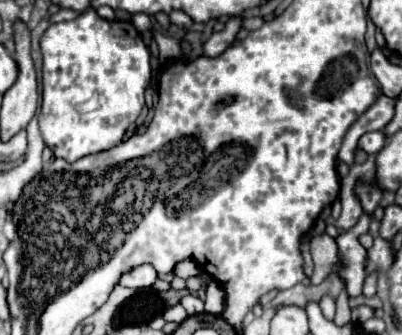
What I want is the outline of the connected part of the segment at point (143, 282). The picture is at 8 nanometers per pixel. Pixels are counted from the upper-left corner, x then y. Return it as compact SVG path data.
M140 265L140 267L132 269L130 273L124 273L120 279L120 285L134 287L134 289L146 289L146 287L154 285L156 277L158 277L158 273L152 265Z

